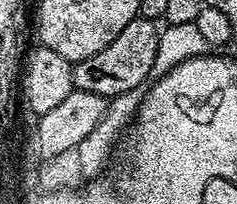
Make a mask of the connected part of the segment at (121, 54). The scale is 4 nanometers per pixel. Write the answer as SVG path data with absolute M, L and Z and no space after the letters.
M136 18L128 21L124 29L100 53L73 64L74 86L84 93L101 95L109 101L116 95L138 91L149 75L155 74L159 24L152 19Z

